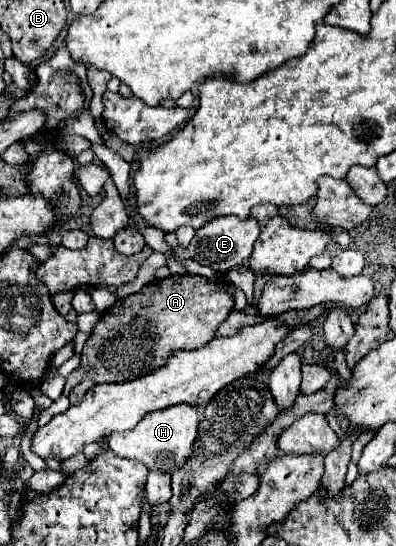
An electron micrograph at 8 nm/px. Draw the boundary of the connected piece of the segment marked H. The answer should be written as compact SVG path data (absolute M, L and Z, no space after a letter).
M177 404L177 406L169 406L169 408L147 414L129 432L113 432L109 436L109 448L121 458L143 462L149 470L155 468L159 472L173 474L175 468L181 468L187 462L187 456L191 456L197 432L199 432L197 408L191 404Z

